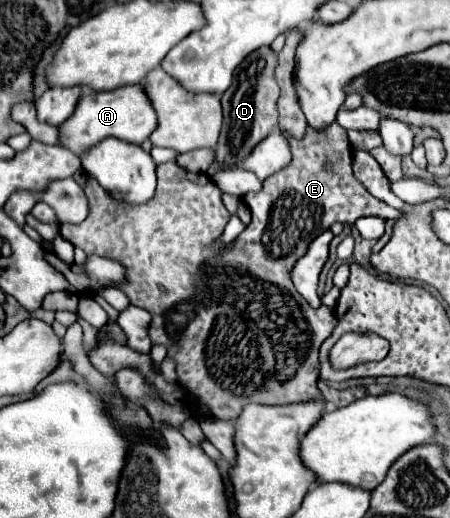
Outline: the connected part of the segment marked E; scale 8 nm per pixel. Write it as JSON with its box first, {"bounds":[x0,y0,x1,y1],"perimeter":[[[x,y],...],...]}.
{"bounds":[61,123,403,419],"perimeter":[[[333,123],[327,129],[327,135],[323,135],[323,131],[311,131],[311,127],[307,129],[307,135],[299,141],[299,139],[291,139],[291,153],[293,153],[293,161],[287,165],[287,169],[277,171],[275,175],[267,177],[263,181],[263,189],[259,193],[247,193],[243,199],[247,203],[247,207],[251,209],[251,223],[245,227],[245,231],[231,243],[219,243],[217,239],[223,235],[223,227],[227,225],[227,213],[225,207],[221,203],[221,189],[215,185],[215,181],[209,175],[203,173],[189,173],[185,169],[181,169],[175,163],[163,163],[157,165],[157,189],[153,199],[149,199],[143,205],[127,205],[127,203],[119,203],[115,201],[99,183],[97,179],[93,179],[91,175],[87,177],[85,183],[85,195],[89,199],[89,207],[91,213],[89,217],[79,223],[79,225],[71,225],[71,223],[63,223],[61,225],[61,235],[71,241],[73,245],[81,247],[87,255],[101,255],[101,257],[109,257],[115,259],[119,263],[123,263],[127,267],[127,275],[129,275],[129,283],[125,283],[121,289],[127,293],[127,297],[131,299],[133,305],[139,305],[141,309],[149,311],[153,317],[153,323],[149,327],[149,337],[153,343],[165,345],[167,347],[167,355],[171,359],[177,361],[177,377],[179,383],[191,393],[191,397],[197,397],[201,401],[205,401],[213,415],[219,419],[237,419],[241,415],[241,409],[247,403],[261,403],[261,405],[287,405],[287,403],[299,403],[299,401],[311,401],[311,399],[319,399],[319,389],[317,389],[317,379],[319,379],[319,347],[323,343],[323,339],[327,339],[327,335],[331,335],[333,327],[335,327],[335,315],[333,311],[325,311],[325,307],[313,309],[305,303],[305,299],[297,293],[297,289],[293,287],[291,281],[291,269],[295,267],[295,263],[305,255],[311,239],[319,237],[323,231],[327,231],[333,223],[343,223],[343,225],[353,225],[357,219],[361,217],[383,217],[383,219],[399,219],[403,213],[399,209],[393,209],[391,205],[379,201],[377,197],[373,197],[353,175],[351,171],[351,147],[349,147],[349,139],[343,127],[339,127],[339,123]]]}

